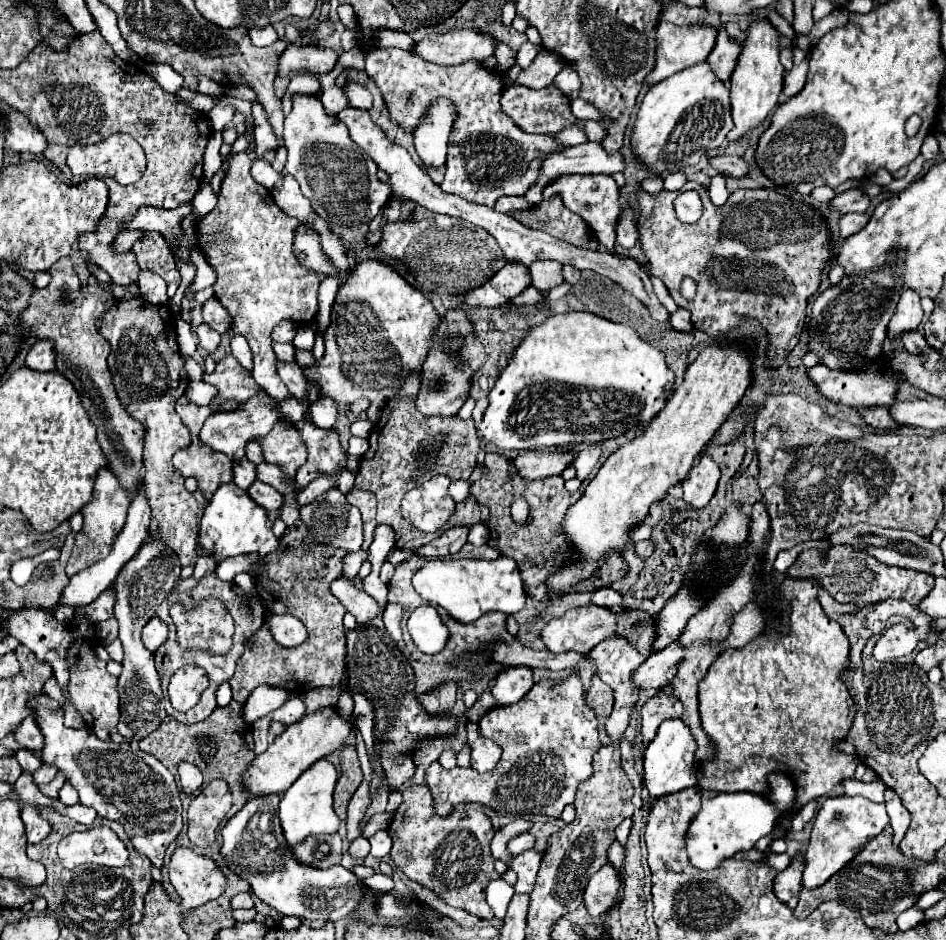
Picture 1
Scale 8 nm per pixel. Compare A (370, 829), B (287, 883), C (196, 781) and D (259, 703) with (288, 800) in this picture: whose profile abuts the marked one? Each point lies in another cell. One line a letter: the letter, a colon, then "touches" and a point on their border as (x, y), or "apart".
A: apart
B: touches (281, 826)
C: apart
D: apart

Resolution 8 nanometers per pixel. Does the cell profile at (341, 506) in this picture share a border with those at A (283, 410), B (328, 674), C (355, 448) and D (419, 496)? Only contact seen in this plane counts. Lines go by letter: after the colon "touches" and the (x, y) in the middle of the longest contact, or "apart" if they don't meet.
A: apart
B: touches (320, 542)
C: apart
D: apart

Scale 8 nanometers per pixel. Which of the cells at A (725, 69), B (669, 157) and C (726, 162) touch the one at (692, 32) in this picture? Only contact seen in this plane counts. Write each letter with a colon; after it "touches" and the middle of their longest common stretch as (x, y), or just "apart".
A: touches (714, 43)
B: touches (679, 70)
C: apart

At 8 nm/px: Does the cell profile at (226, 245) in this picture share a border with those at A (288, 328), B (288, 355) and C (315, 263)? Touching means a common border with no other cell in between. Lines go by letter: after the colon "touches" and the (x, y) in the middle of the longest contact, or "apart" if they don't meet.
A: touches (280, 322)
B: touches (273, 351)
C: touches (299, 258)

